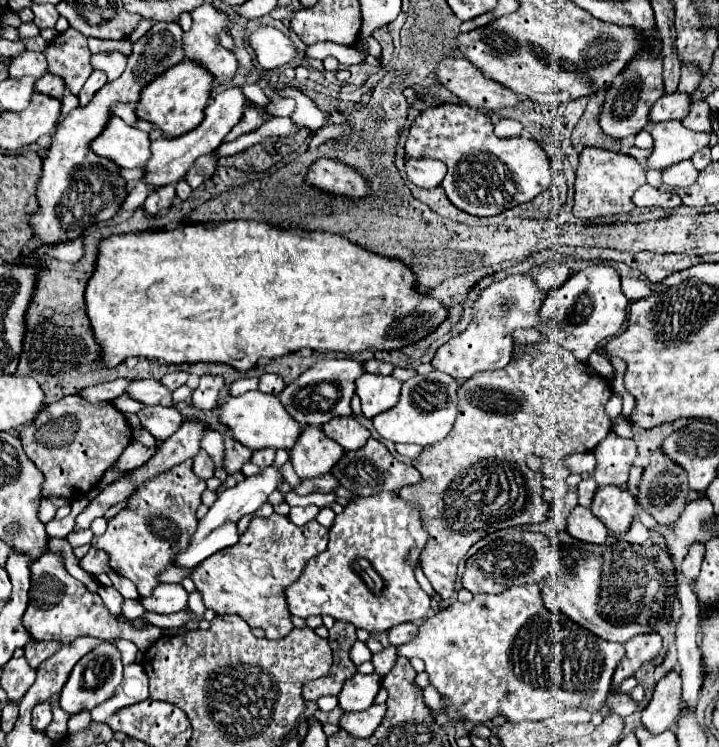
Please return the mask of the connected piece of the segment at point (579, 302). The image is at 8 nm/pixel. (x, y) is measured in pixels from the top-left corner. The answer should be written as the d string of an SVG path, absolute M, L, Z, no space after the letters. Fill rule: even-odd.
M595 263L573 273L559 289L547 295L545 305L541 305L541 323L535 329L571 351L579 361L587 361L601 341L619 333L627 317L627 303L617 271L605 263Z

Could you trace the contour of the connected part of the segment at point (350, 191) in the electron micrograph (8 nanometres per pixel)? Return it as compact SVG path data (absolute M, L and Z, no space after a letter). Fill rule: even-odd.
M319 159L309 169L307 179L319 189L325 189L329 193L341 193L351 199L359 199L369 193L369 185L365 185L365 179L355 169L333 159Z

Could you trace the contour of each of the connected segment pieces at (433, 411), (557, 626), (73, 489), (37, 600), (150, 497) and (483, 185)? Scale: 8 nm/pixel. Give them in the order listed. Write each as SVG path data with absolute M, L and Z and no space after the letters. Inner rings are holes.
M431 371L429 375L415 375L401 387L401 397L395 409L379 413L373 417L375 431L393 443L415 443L433 445L441 441L453 427L457 417L457 381L441 371Z
M519 585L509 587L501 595L475 595L469 603L451 603L447 609L425 619L419 625L417 637L397 647L397 655L423 659L431 685L465 721L485 723L497 715L505 715L509 721L541 721L553 715L557 705L587 705L593 713L591 723L599 725L603 717L597 709L609 693L611 677L625 651L621 643L603 641L571 619L549 613L537 585Z
M69 395L69 397L63 397L63 399L47 405L35 417L35 421L31 425L21 429L19 439L23 443L25 455L29 455L29 459L37 465L37 469L45 477L43 489L41 489L43 497L57 495L57 497L65 497L65 499L79 499L87 491L91 491L101 481L105 469L111 467L119 459L123 449L131 441L131 431L129 431L129 423L113 407L113 403L87 403L79 395Z
M43 553L37 561L31 563L31 589L29 589L29 605L23 617L23 625L35 641L59 641L71 643L73 639L87 635L97 639L127 639L135 643L141 651L149 649L159 637L161 629L147 625L147 627L133 627L125 615L111 615L101 597L91 593L81 581L73 579L65 567L63 557L59 553Z
M183 461L183 465L177 465L177 469L169 469L169 473L161 473L161 477L153 477L149 481L143 481L133 495L127 499L125 509L121 509L113 519L107 523L107 533L101 537L93 537L91 547L103 549L109 555L109 565L119 575L131 579L139 591L141 597L147 597L159 583L157 573L161 573L165 567L171 565L173 557L187 549L189 537L193 535L193 529L197 529L197 517L195 511L201 505L201 493L207 489L205 481L195 477L193 463Z
M443 103L443 105L427 107L425 111L421 111L415 117L413 125L409 127L409 139L405 143L405 151L407 151L407 157L431 157L431 159L443 161L447 165L445 179L441 181L445 195L449 197L453 205L457 205L457 209L475 217L493 217L521 203L527 203L533 197L537 197L543 189L547 189L553 179L549 159L545 151L533 139L527 139L527 137L499 139L493 133L491 117L465 103Z

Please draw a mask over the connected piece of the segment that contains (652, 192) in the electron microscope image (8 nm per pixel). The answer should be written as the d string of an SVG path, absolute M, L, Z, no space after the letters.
M643 185L635 193L635 205L637 207L679 207L681 197L675 193L661 193L655 187Z

